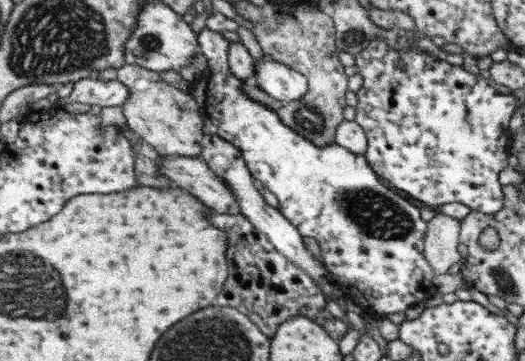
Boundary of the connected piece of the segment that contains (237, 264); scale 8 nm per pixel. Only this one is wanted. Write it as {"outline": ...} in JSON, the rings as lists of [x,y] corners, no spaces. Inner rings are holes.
{"outline":[[[208,209],[210,220],[229,236],[228,266],[230,269],[225,289],[217,297],[217,306],[225,305],[241,313],[249,313],[249,317],[265,329],[265,335],[275,337],[279,325],[291,317],[301,315],[310,317],[319,325],[324,326],[339,341],[347,335],[349,327],[331,315],[327,309],[325,294],[319,291],[313,278],[303,269],[297,267],[286,255],[279,253],[276,245],[268,235],[259,232],[252,221],[243,214],[218,214]]]}

